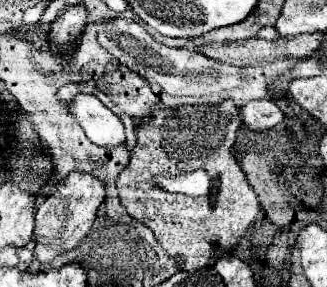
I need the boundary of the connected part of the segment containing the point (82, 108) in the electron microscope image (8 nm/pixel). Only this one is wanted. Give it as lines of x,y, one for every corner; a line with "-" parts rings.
79,92
69,100
69,114
79,122
87,138
99,146
113,148
125,142
123,122
97,96

